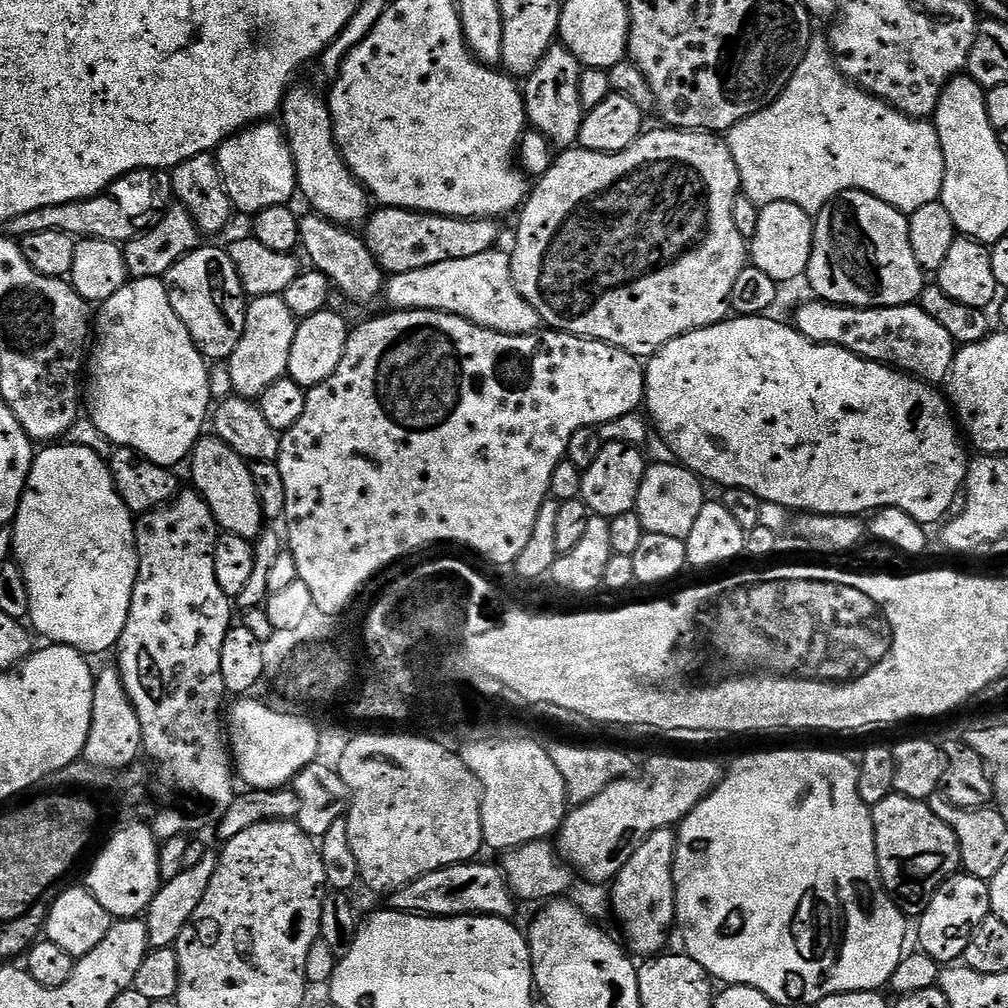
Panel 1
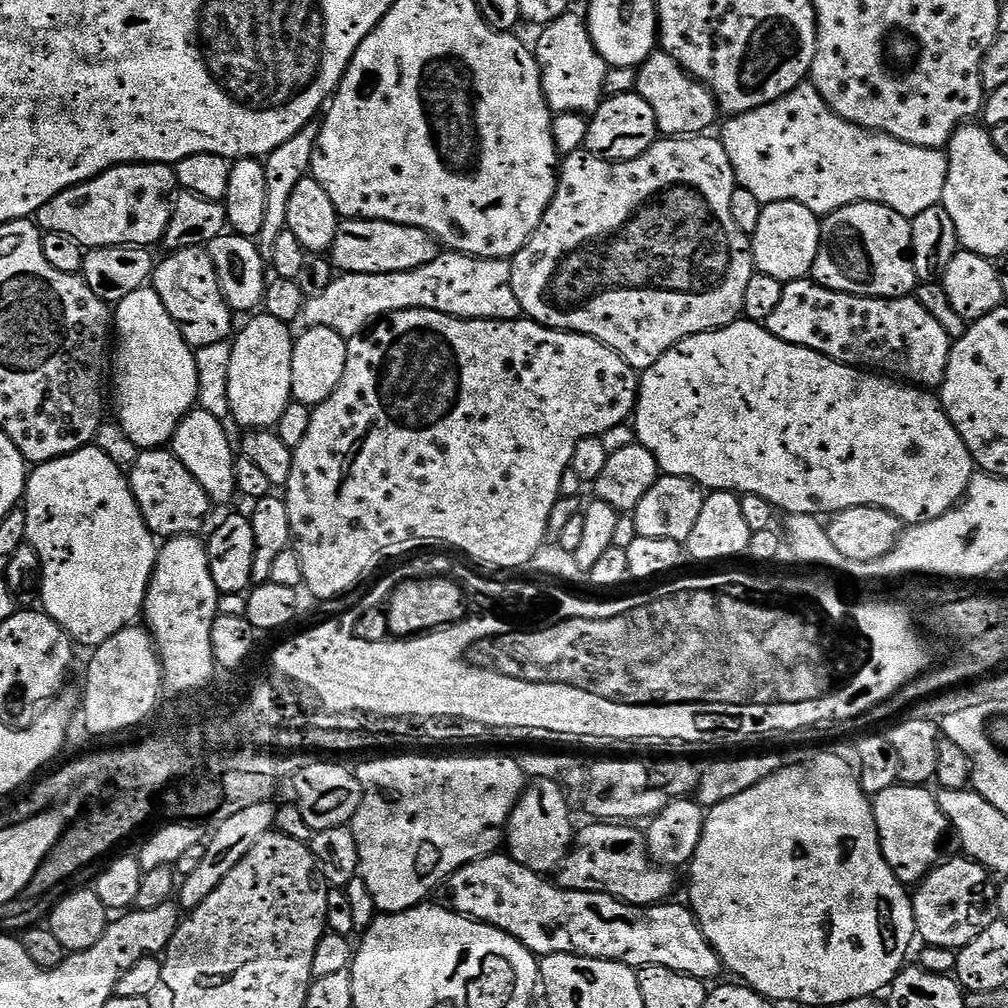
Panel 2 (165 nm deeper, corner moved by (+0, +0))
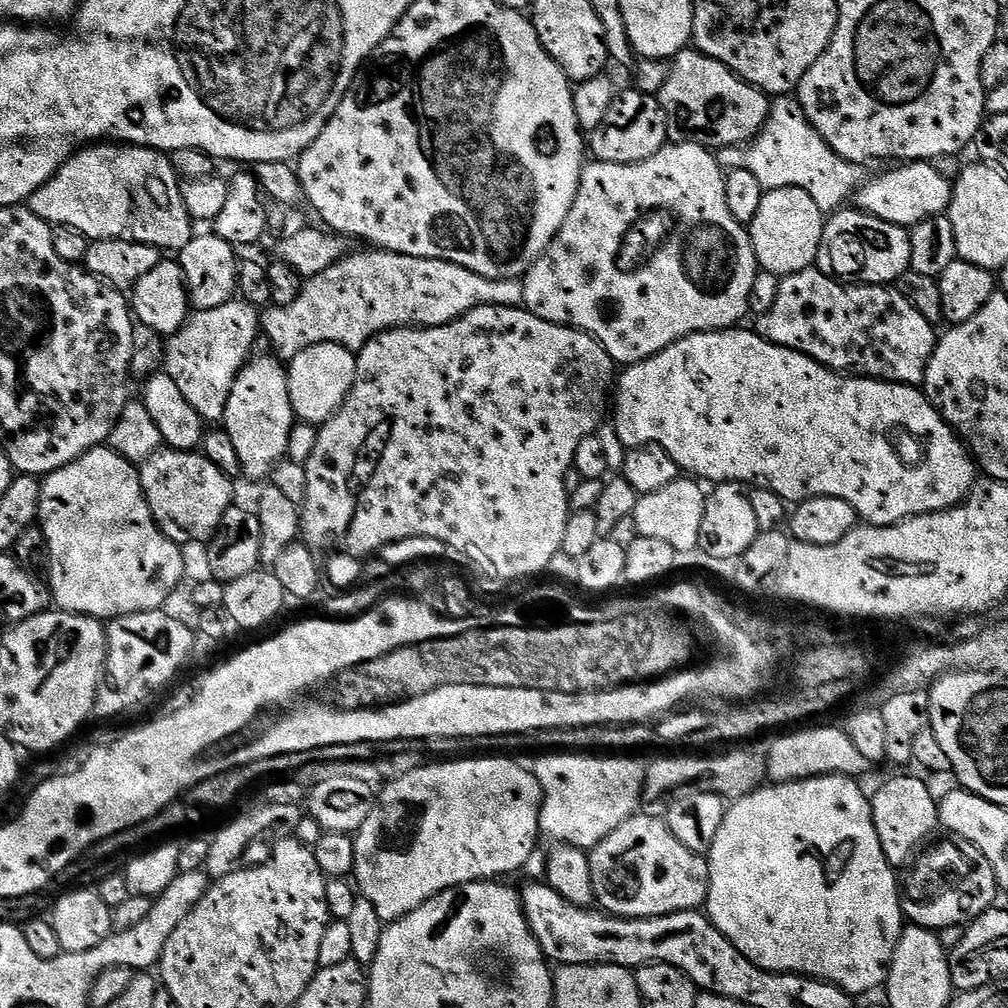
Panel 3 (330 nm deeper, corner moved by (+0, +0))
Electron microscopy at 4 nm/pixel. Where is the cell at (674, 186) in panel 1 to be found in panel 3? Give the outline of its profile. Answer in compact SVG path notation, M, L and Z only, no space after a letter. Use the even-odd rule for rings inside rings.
M683 142L669 143L663 150L648 158L646 162L637 164L605 164L592 162L585 167L580 176L580 190L576 202L556 240L550 245L543 258L523 277L524 302L527 308L538 318L546 322L564 324L568 328L576 328L579 332L588 332L605 348L610 358L620 366L641 364L649 360L671 344L685 340L696 332L718 332L726 328L737 327L740 319L749 315L750 294L754 290L754 280L758 271L756 251L752 245L749 229L739 224L730 214L730 206L726 206L726 172L719 159L709 149L700 144Z

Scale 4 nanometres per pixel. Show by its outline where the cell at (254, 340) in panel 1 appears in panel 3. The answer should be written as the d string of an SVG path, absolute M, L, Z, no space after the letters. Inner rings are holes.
M271 355L253 358L244 365L226 404L223 431L230 434L238 449L241 473L252 480L267 481L288 454L292 425L297 423L290 402L287 367Z

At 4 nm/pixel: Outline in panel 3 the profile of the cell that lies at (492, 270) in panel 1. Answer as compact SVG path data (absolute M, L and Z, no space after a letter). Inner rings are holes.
M383 250L364 251L368 252L360 252L357 256L355 256L355 254L349 254L334 266L327 268L322 274L307 277L307 279L303 281L298 298L290 306L286 306L285 308L272 306L263 313L263 335L266 337L266 340L268 336L269 342L272 343L273 350L271 349L271 351L275 353L281 361L291 362L302 350L306 350L310 346L318 346L319 344L337 344L343 348L348 348L352 352L359 353L360 349L365 348L374 337L379 336L382 332L387 332L390 328L437 328L443 324L454 322L459 316L465 316L467 312L483 304L519 308L524 302L524 285L520 280L491 280L490 278L482 278L482 274L474 274L474 270L466 270L466 266L458 266L457 264L451 264L445 260L414 258L413 256L403 256L397 252L386 252Z

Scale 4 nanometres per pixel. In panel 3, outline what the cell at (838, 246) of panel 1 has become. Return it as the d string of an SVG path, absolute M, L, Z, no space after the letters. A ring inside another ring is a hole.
M848 210L837 211L824 225L818 257L820 271L850 284L895 285L909 271L912 263L912 237L909 229L859 210L844 211Z

